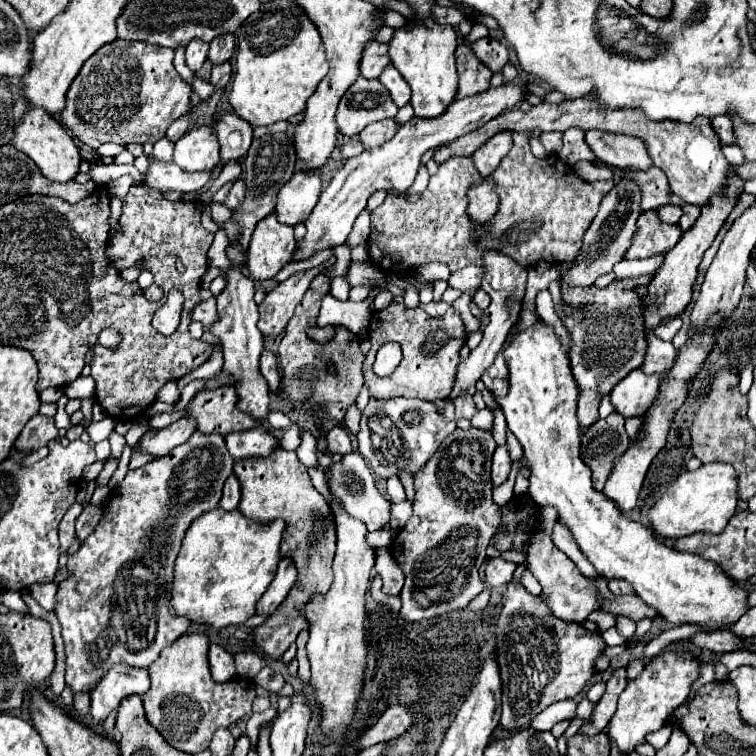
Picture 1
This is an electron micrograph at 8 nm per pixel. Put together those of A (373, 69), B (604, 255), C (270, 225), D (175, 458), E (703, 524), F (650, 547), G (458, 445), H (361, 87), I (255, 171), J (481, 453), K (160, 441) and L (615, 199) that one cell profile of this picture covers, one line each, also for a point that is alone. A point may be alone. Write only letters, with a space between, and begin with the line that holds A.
A
B L
C
D
E
F
G J
H
I
K

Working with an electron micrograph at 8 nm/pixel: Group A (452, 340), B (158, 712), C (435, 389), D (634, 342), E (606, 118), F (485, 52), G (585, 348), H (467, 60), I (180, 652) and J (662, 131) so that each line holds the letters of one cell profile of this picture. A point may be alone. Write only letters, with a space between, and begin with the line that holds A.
A C
B I
D G
E J
F
H

